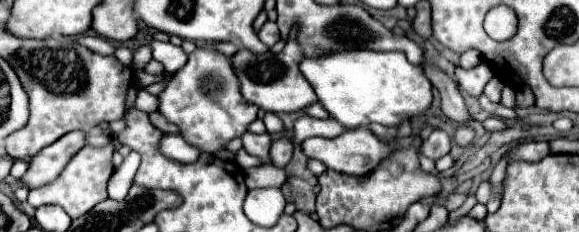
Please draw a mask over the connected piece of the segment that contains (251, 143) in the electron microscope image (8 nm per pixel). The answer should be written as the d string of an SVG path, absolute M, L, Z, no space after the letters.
M246 131L240 139L242 139L244 149L246 149L250 155L262 157L264 163L270 163L270 161L268 161L268 149L270 149L270 135L268 135L268 133L264 133L264 135L254 135L254 133Z

